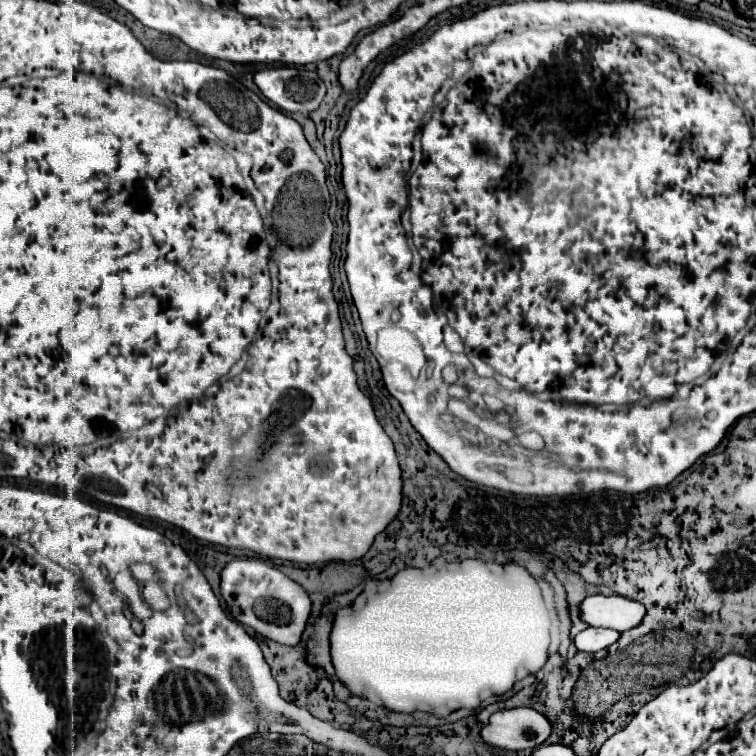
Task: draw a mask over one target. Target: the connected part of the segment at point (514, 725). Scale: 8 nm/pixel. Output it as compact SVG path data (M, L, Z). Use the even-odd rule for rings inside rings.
M516 707L496 711L480 735L486 745L508 751L522 751L542 745L548 739L550 731L552 727L542 713L530 707Z

